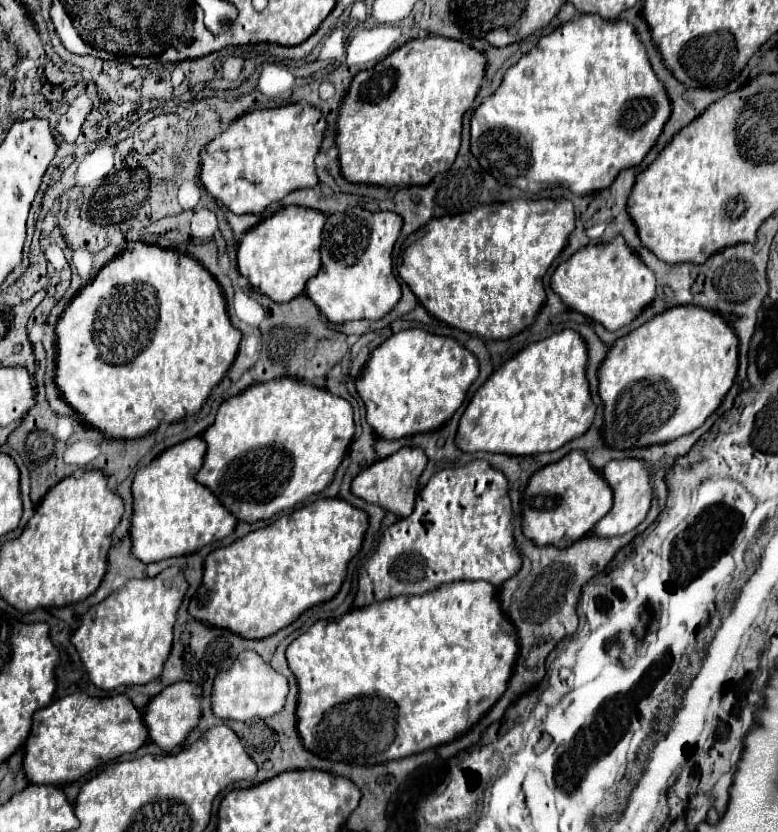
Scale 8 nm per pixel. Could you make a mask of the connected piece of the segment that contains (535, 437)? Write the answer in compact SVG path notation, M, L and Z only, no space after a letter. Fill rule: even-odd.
M569 328L529 344L523 352L493 372L475 392L461 416L455 438L457 446L465 452L533 456L553 452L583 436L597 412L585 374L587 360L589 350L585 340L579 332Z

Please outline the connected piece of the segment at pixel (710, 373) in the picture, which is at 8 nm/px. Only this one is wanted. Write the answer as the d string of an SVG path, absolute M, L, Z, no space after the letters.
M681 304L653 316L643 326L619 338L599 368L599 396L605 404L603 440L609 448L635 448L671 442L691 434L719 408L725 394L733 386L739 364L739 340L731 328L731 320L717 312Z

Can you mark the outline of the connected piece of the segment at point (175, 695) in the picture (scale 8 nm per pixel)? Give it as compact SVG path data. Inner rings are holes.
M191 682L169 684L147 706L145 724L149 728L149 738L165 752L171 752L175 746L183 744L185 738L201 720L201 702L203 702L203 688L199 688L199 684L191 684Z

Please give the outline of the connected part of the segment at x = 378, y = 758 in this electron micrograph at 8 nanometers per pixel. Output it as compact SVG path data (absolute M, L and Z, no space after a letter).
M460 581L423 596L397 596L355 608L333 622L315 622L287 648L287 664L299 682L297 730L303 746L327 760L375 764L413 756L465 734L497 704L513 674L519 636L499 606L493 584Z

